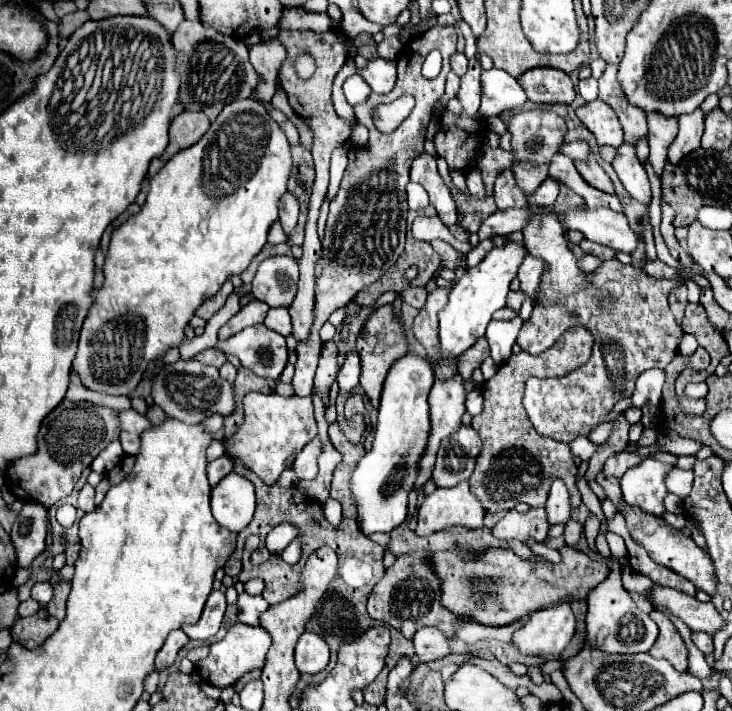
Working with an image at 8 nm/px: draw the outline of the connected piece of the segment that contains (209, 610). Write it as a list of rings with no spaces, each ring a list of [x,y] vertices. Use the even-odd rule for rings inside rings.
[[[213,590],[205,602],[205,610],[203,610],[199,622],[183,626],[183,630],[193,640],[207,640],[207,638],[215,636],[221,626],[223,614],[225,614],[225,606],[227,606],[227,600],[225,600],[223,590]]]

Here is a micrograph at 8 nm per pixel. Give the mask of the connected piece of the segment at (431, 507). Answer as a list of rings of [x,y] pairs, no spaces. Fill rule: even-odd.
[[[465,480],[453,488],[437,488],[433,494],[425,496],[423,504],[419,506],[415,532],[419,536],[427,536],[455,524],[481,528],[483,516],[485,508],[471,494],[469,480]]]

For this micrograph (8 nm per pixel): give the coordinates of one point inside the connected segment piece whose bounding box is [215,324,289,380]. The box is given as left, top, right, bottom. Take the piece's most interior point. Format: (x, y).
(263, 351)

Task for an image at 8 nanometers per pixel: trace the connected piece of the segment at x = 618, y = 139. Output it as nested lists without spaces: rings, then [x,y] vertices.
[[[601,100],[587,102],[577,110],[577,116],[595,134],[599,146],[609,144],[609,146],[619,148],[623,144],[621,122],[609,104]]]

